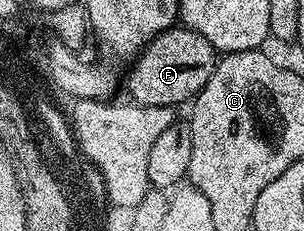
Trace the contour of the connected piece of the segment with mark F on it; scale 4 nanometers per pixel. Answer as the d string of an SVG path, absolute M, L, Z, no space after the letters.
M185 27L165 29L143 47L142 52L129 66L130 74L127 77L125 74L124 89L130 92L129 100L135 105L185 106L193 102L204 83L208 83L212 71L218 66L218 58L219 54L212 47L212 43L204 39L204 35Z

